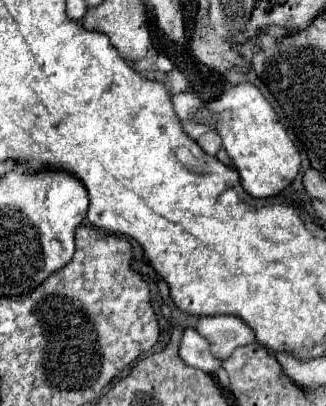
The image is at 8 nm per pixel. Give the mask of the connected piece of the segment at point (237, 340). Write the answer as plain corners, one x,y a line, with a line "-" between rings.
204,316
196,330
208,338
212,354
220,360
226,360
236,348
248,346
256,340
254,332
238,316

